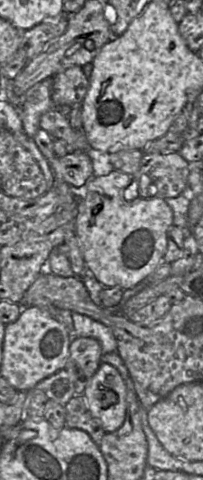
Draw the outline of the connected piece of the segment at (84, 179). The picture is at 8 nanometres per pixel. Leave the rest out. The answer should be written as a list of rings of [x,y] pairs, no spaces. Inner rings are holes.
[[[72,151],[54,162],[55,178],[62,178],[73,187],[86,185],[94,177],[92,159],[86,152]]]

